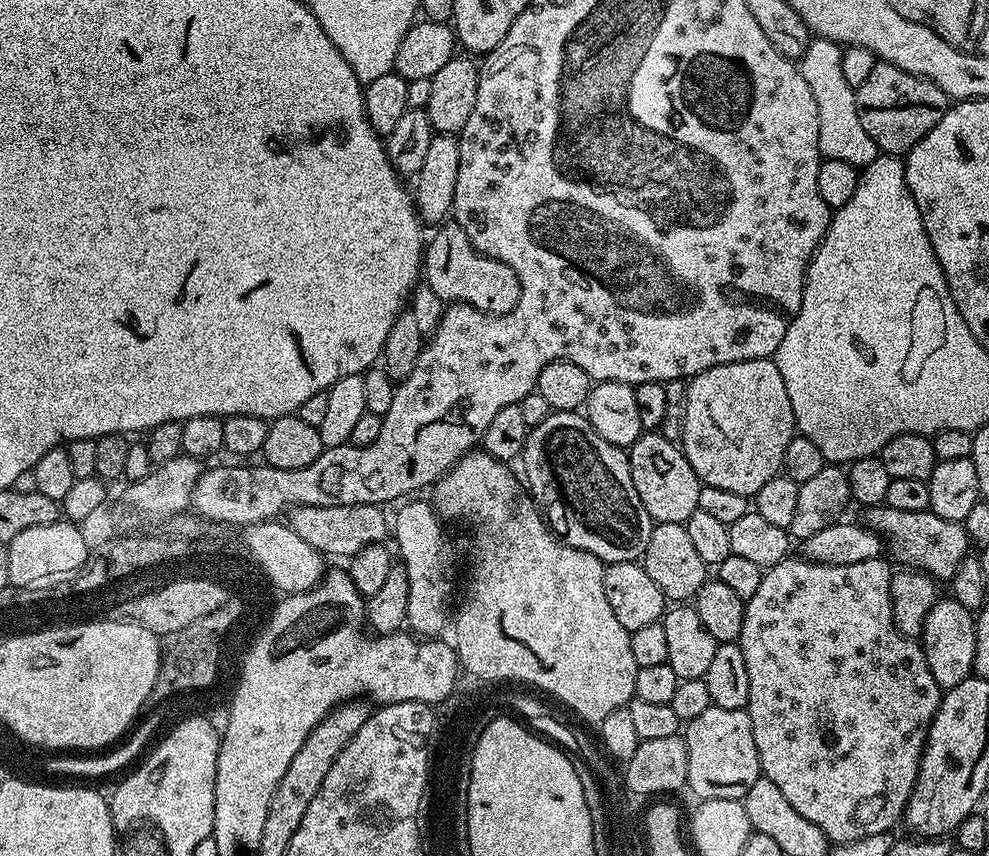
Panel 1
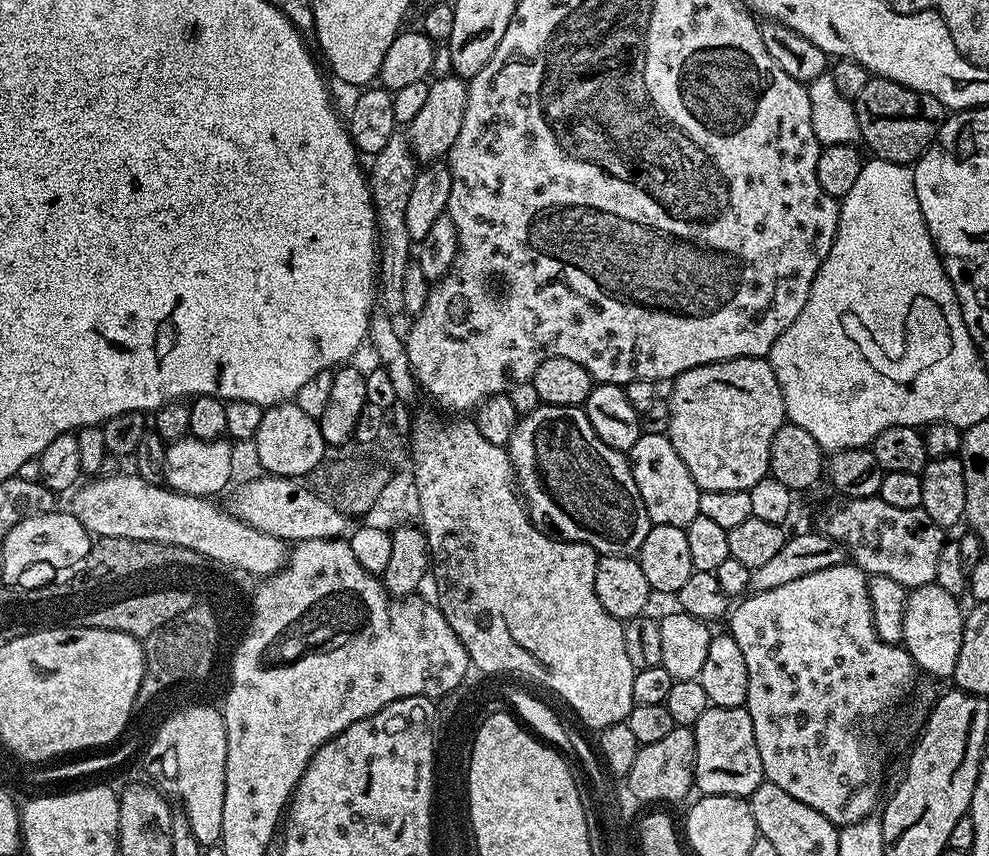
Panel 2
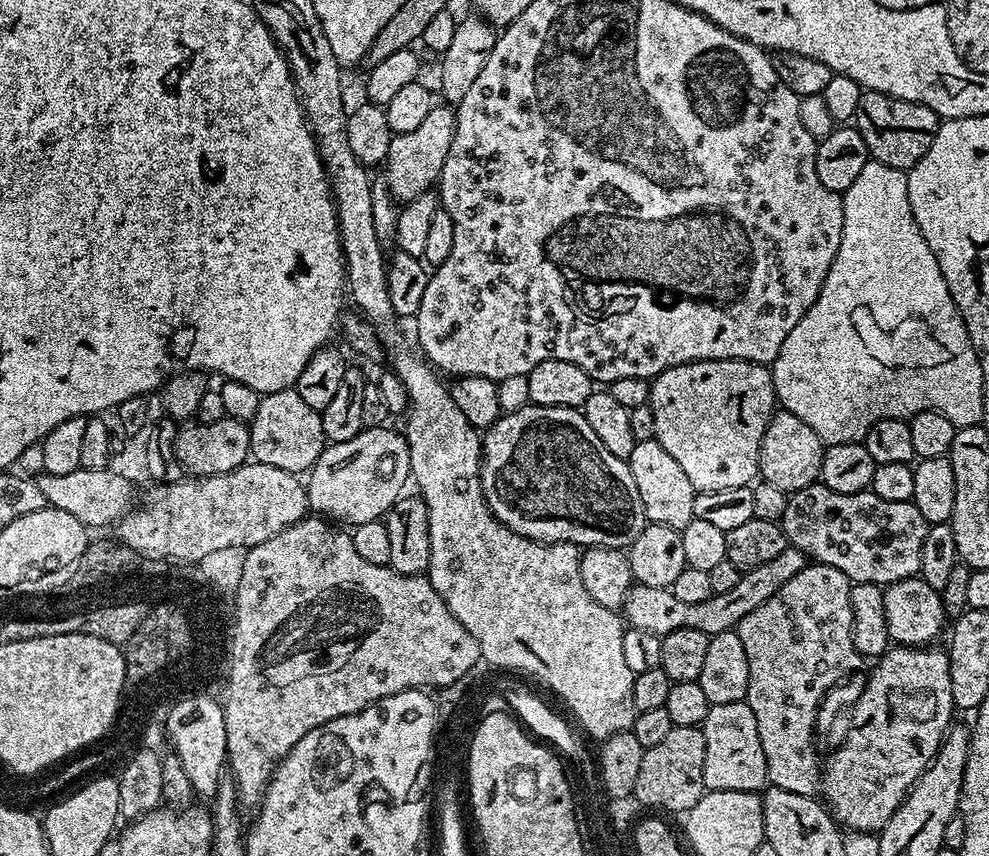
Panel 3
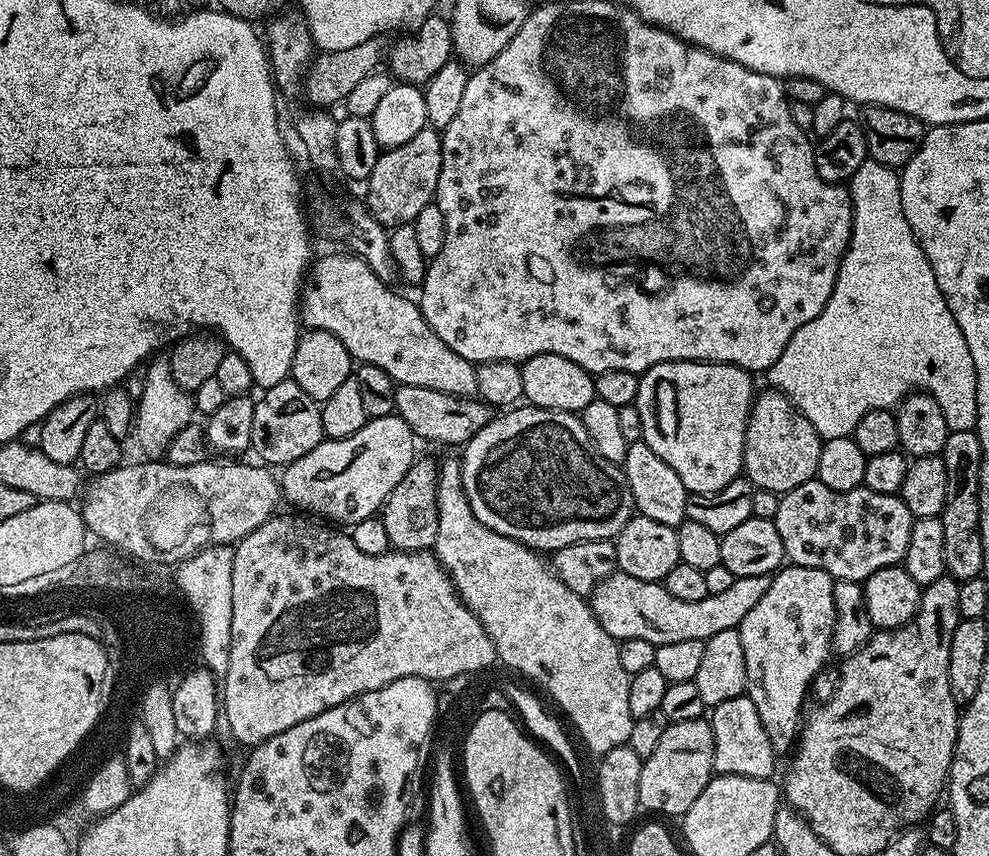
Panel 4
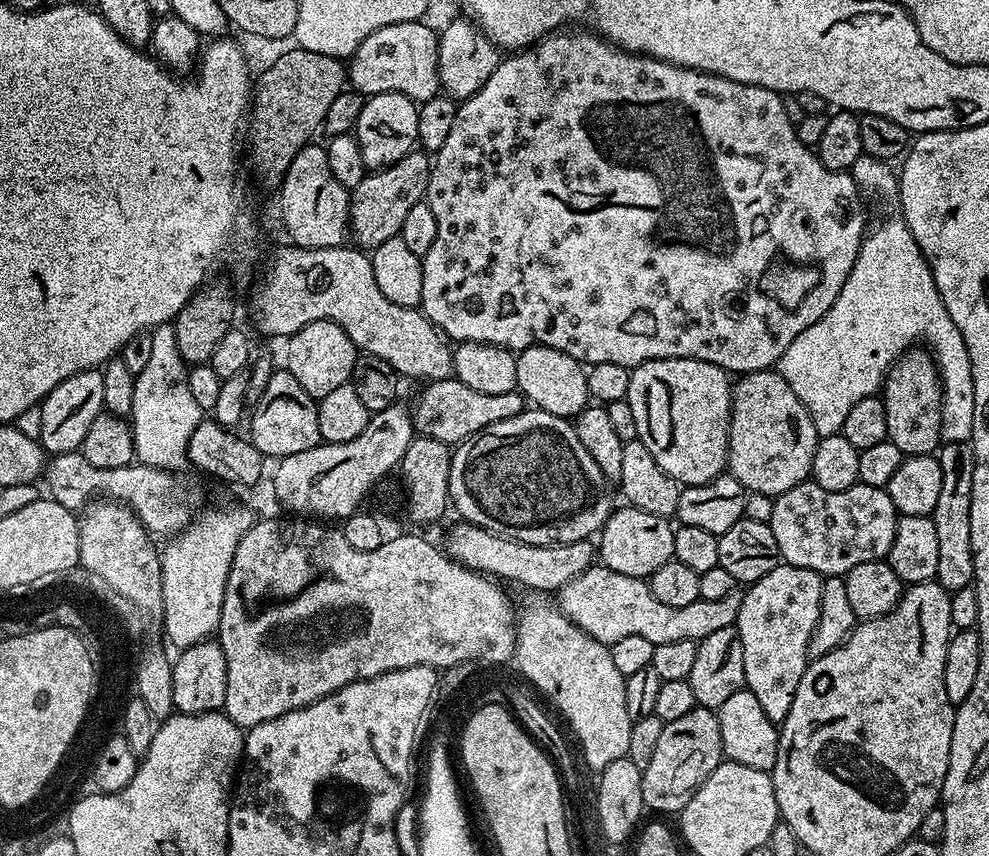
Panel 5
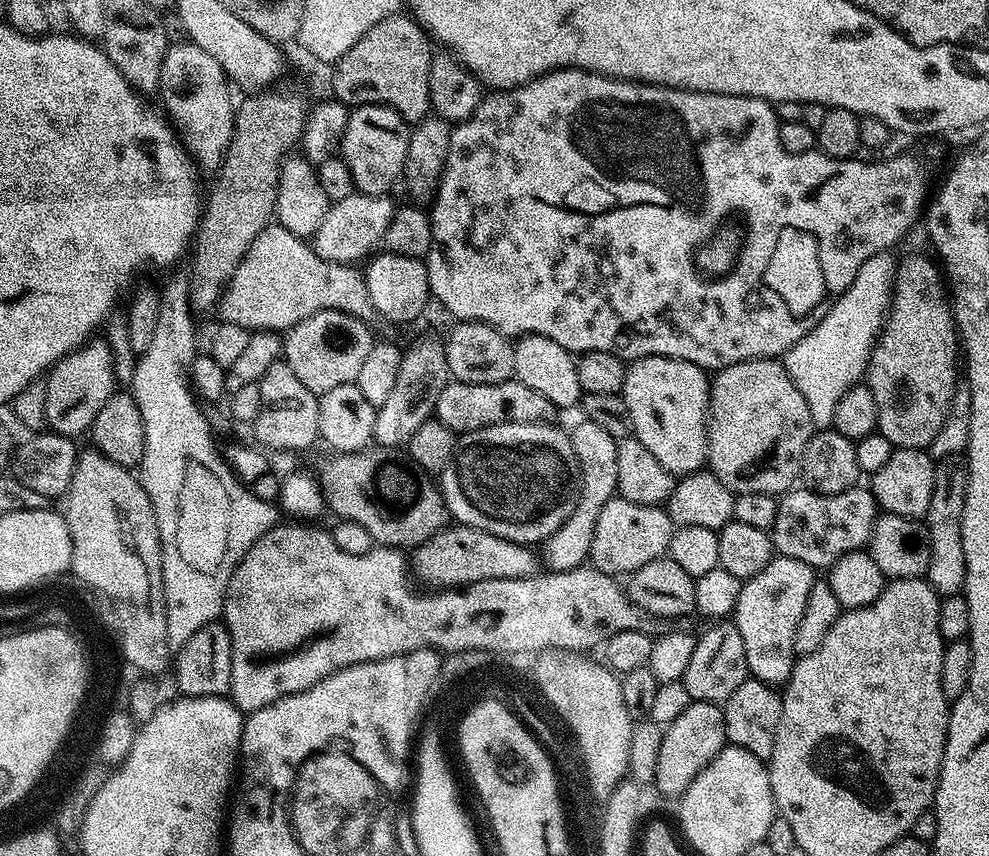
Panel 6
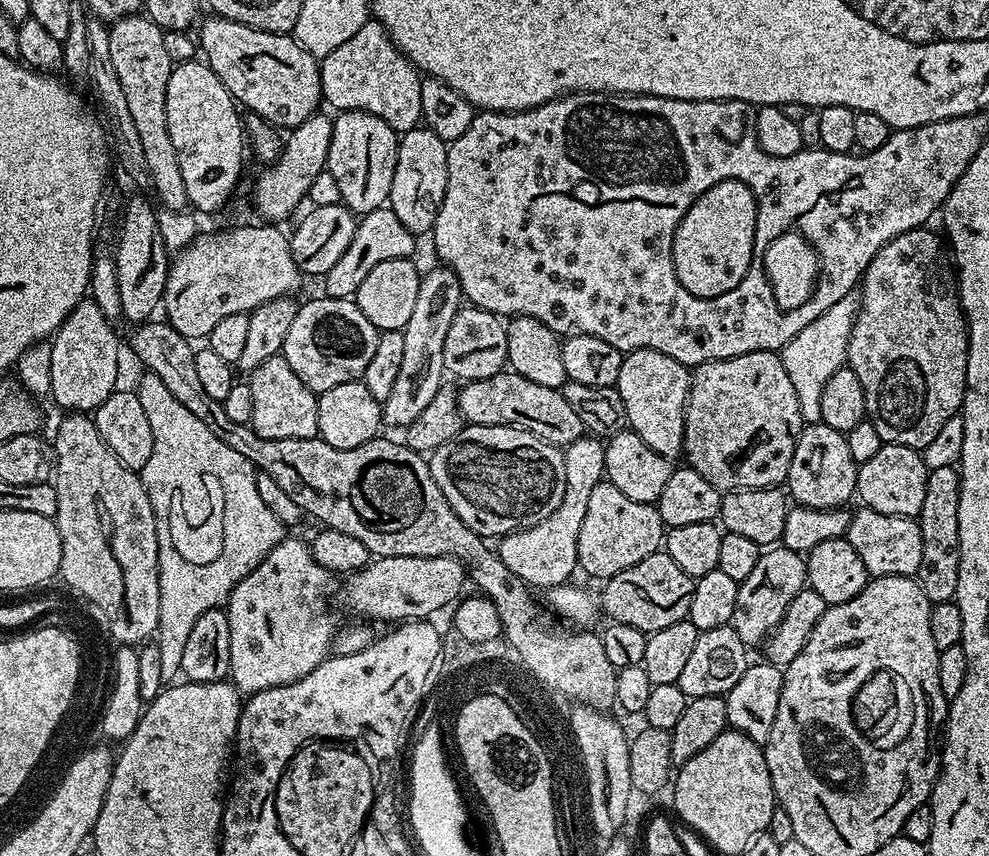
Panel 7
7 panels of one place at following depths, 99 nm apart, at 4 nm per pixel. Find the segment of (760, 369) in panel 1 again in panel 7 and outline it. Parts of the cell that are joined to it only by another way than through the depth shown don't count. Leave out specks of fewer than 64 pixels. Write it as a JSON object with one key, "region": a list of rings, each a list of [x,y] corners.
{"region":[[[643,348],[629,352],[622,362],[622,370],[618,370],[618,382],[614,386],[622,398],[622,406],[626,406],[627,427],[636,432],[650,450],[658,450],[658,454],[669,458],[679,457],[684,451],[684,407],[688,401],[689,383],[689,369],[658,350]]]}

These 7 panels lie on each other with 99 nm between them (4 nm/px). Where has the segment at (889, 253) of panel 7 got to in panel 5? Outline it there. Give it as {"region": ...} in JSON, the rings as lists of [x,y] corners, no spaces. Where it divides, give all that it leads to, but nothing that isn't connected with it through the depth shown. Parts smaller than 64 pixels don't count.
{"region":[[[913,346],[903,353],[885,375],[882,399],[886,406],[887,440],[894,442],[905,456],[926,456],[941,447],[944,389],[940,387],[940,369],[931,351]]]}

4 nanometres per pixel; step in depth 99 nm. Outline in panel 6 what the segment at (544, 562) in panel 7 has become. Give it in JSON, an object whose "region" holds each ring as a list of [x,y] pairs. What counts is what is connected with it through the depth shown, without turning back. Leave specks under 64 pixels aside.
{"region":[[[580,418],[573,428],[570,428],[572,445],[574,446],[574,454],[580,460],[580,496],[576,500],[574,510],[570,514],[570,518],[566,518],[566,522],[562,522],[562,526],[558,530],[554,530],[554,534],[550,534],[547,540],[543,541],[544,556],[542,552],[542,560],[544,560],[549,569],[554,572],[562,570],[574,570],[581,567],[588,560],[590,554],[590,542],[594,542],[594,526],[598,522],[598,514],[600,508],[606,506],[606,502],[617,495],[616,487],[618,486],[618,450],[616,449],[617,441],[610,434],[606,434],[606,430],[602,430],[602,426],[598,426],[598,422],[590,422],[589,420]]]}

